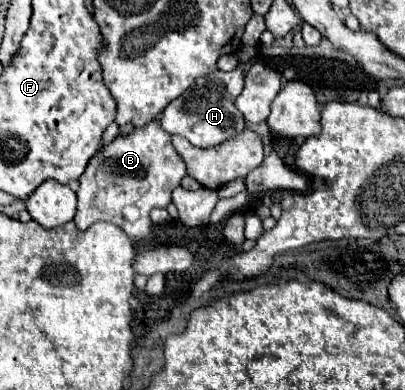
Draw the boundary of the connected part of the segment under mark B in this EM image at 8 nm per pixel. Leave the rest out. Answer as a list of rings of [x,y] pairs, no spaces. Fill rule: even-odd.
[[[149,122],[145,128],[135,128],[127,136],[115,138],[109,146],[99,150],[93,160],[89,162],[87,172],[79,178],[81,186],[77,190],[79,206],[75,214],[75,224],[79,230],[87,230],[91,224],[105,220],[111,224],[117,224],[133,242],[147,244],[147,246],[159,246],[159,242],[153,236],[153,224],[149,218],[151,208],[165,208],[171,202],[171,192],[181,186],[181,180],[185,176],[185,162],[181,162],[177,150],[171,144],[171,134],[165,132],[159,124]]]

